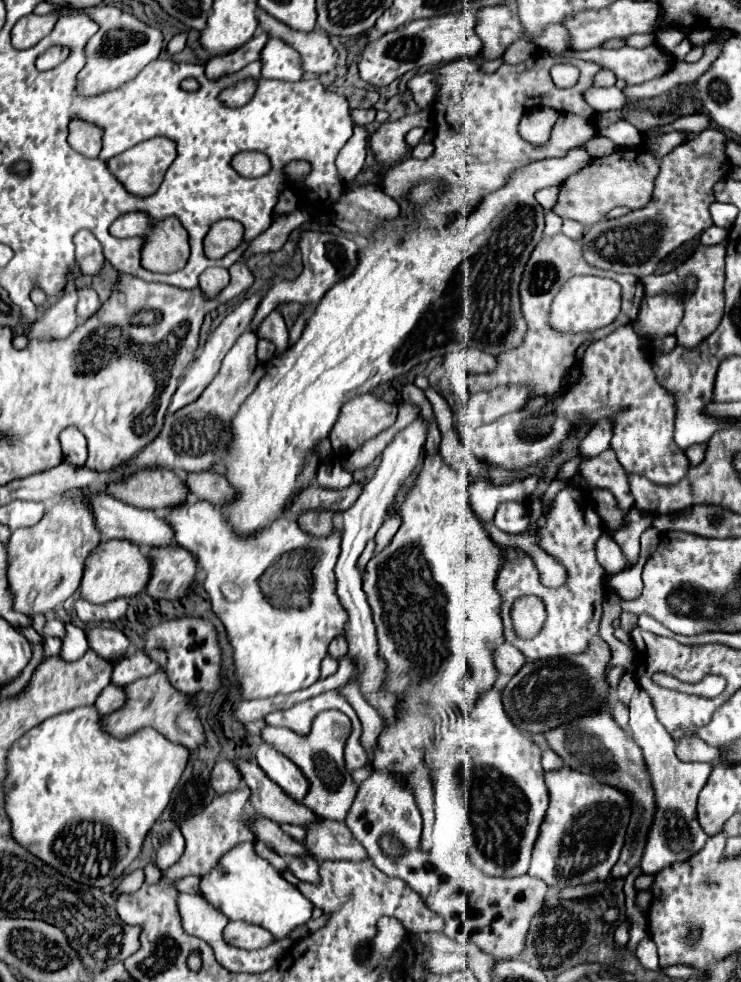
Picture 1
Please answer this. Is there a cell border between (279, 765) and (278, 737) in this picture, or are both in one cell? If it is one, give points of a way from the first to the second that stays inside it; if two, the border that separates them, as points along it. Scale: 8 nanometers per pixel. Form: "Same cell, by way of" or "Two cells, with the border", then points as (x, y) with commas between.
Two cells, with the border (261, 743), (269, 744), (278, 752), (283, 753), (284, 756), (287, 756), (300, 767), (304, 776), (308, 777), (310, 789), (302, 803)

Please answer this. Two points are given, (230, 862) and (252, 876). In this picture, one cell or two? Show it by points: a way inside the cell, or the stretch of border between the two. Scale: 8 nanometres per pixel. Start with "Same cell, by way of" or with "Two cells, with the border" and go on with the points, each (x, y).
Same cell, by way of (241, 867)

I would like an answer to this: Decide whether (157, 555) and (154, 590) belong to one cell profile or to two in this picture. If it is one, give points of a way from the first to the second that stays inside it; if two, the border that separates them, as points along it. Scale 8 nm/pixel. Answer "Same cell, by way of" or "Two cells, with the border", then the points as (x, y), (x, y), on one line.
Same cell, by way of (155, 581)

